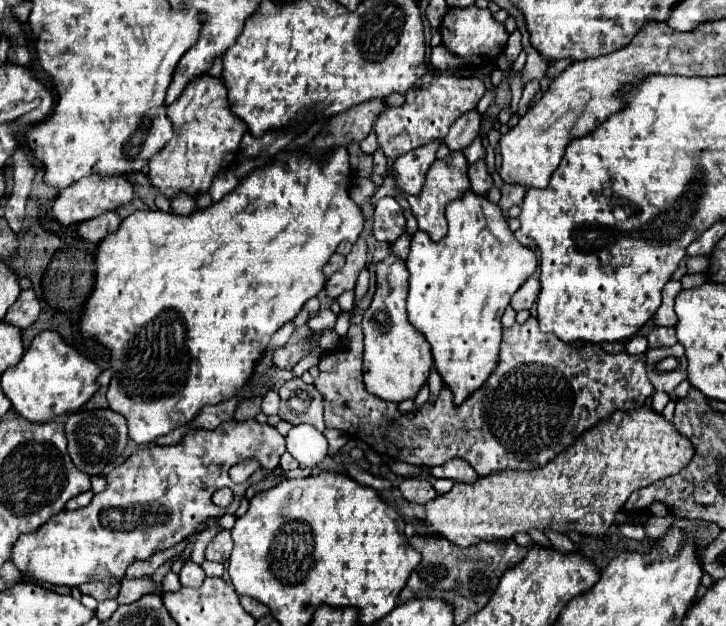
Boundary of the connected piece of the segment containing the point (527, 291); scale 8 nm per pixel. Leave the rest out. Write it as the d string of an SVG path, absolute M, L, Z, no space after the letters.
M529 278L511 298L511 306L519 312L519 310L525 310L525 308L531 308L531 304L537 300L537 294L539 294L539 280L535 278Z

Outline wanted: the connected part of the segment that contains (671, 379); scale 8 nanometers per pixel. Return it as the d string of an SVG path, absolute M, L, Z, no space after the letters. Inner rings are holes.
M681 344L669 348L653 348L647 352L647 374L655 390L673 392L687 380L687 358Z

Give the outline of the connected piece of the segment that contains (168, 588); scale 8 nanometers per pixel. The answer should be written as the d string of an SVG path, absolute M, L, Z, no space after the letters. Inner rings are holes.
M167 572L167 576L163 578L163 592L177 592L181 588L181 582L179 582L179 576L175 572Z

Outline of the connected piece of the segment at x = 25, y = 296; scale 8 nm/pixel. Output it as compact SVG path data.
M23 290L19 294L17 302L5 314L5 322L15 324L15 326L25 330L27 326L31 326L37 320L39 310L41 310L41 306L39 306L39 300L37 300L35 292L33 290Z

